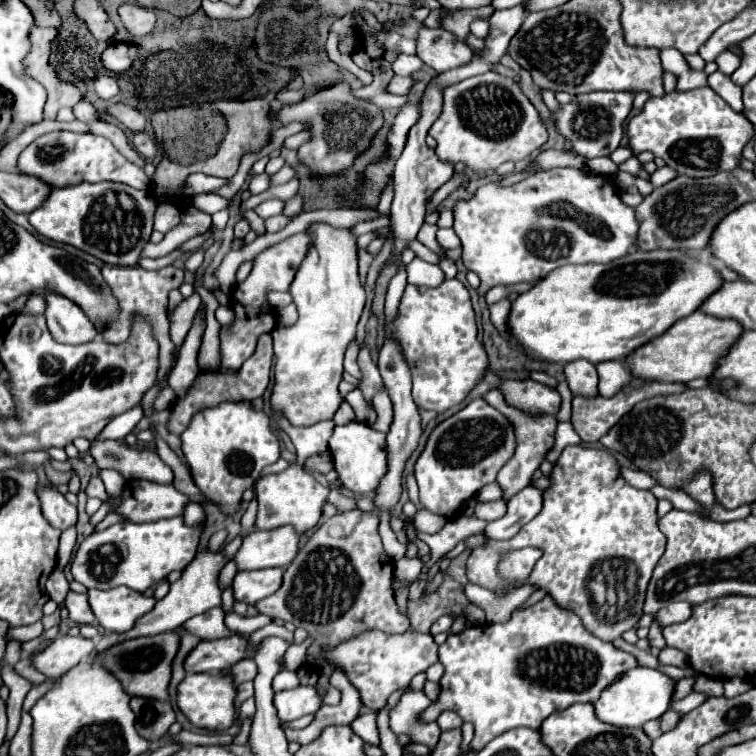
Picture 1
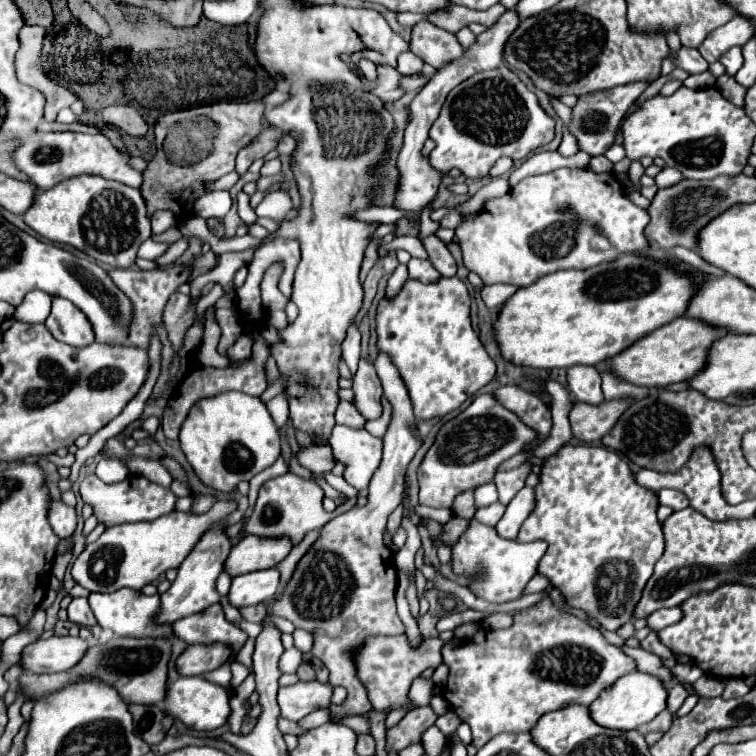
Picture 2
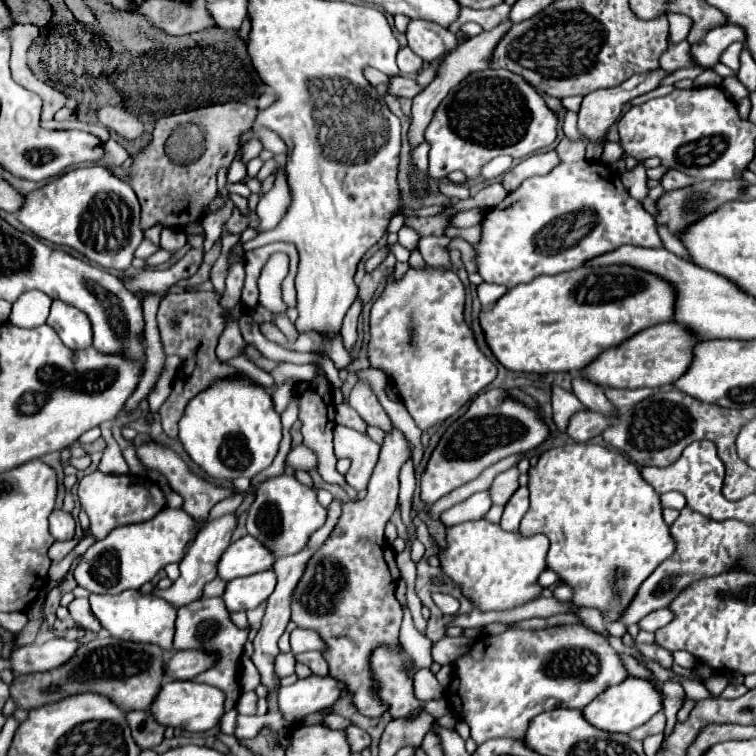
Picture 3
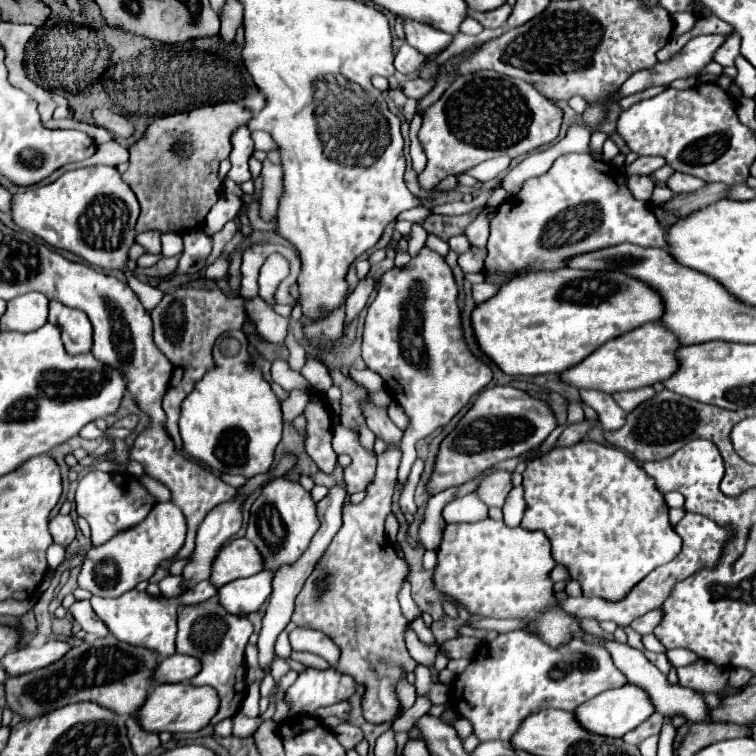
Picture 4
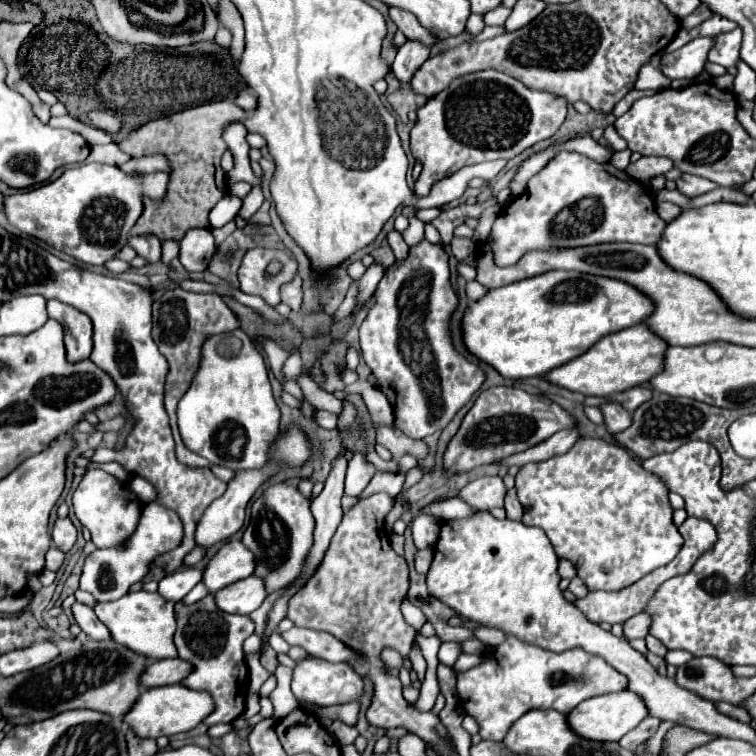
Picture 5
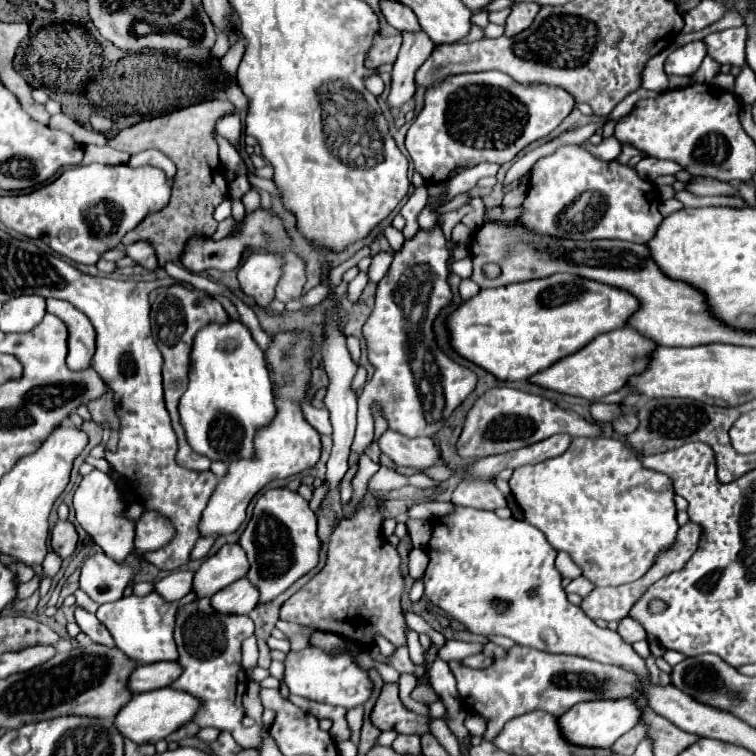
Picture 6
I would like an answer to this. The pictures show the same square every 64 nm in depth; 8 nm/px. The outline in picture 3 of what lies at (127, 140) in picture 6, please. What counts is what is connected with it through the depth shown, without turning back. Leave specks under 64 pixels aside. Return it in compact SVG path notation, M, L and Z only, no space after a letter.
M232 100L160 118L152 130L152 142L132 156L128 170L128 184L142 206L140 228L148 230L160 224L164 228L184 230L188 224L198 222L218 196L218 168L230 166L240 134L252 130L256 114L258 110L248 102Z

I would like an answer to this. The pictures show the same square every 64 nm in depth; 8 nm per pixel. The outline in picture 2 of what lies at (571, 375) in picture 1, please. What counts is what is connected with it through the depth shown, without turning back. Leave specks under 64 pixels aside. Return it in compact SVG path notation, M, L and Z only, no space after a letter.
M572 366L568 368L568 390L574 392L574 398L584 404L602 404L600 372L594 366Z

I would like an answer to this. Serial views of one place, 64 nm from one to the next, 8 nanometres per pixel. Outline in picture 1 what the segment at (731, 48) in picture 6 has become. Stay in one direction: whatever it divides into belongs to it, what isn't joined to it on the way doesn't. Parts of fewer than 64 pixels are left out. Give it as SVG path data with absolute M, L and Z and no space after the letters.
M722 52L718 58L716 58L716 64L720 66L720 72L732 76L734 70L740 66L740 56L736 56L736 52Z

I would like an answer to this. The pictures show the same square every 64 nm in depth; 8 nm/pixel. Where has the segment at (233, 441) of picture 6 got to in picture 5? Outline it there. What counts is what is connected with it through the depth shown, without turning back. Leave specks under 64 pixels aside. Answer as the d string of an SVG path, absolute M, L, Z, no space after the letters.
M236 328L228 334L208 336L208 340L204 340L200 368L196 370L188 392L180 398L178 404L178 426L186 448L198 456L204 456L210 464L220 464L230 470L260 468L264 464L268 444L274 440L280 426L280 410L272 394L264 358L242 328Z

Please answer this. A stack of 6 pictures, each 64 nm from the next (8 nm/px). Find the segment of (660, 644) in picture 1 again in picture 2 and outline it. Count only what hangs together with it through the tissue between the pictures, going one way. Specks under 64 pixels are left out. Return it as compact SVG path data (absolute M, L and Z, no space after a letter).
M650 632L650 636L642 642L642 648L652 652L652 654L656 654L656 656L660 656L660 658L664 658L664 660L674 660L674 654L658 640L656 632Z

